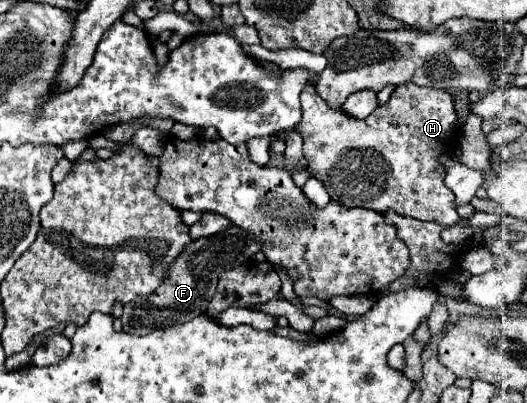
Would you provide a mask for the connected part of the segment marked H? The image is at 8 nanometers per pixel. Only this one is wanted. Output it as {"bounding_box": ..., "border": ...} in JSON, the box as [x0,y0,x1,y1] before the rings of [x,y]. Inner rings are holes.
{"bounding_box":[293,84,461,226],"border":[[[415,84],[399,86],[385,106],[375,108],[367,120],[351,120],[343,116],[343,110],[331,110],[317,96],[315,86],[307,86],[301,94],[303,118],[293,128],[303,134],[303,156],[311,176],[321,180],[331,198],[347,208],[371,208],[377,212],[395,210],[401,216],[411,216],[425,222],[437,222],[443,226],[453,226],[461,222],[451,198],[451,190],[445,186],[445,168],[441,164],[441,154],[451,152],[451,140],[455,136],[457,112],[453,106],[453,96],[447,90],[419,88]]]}

